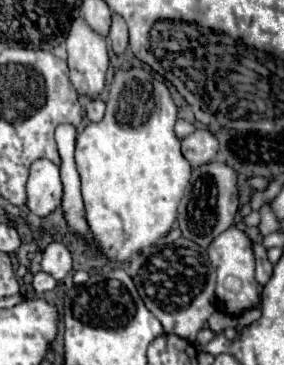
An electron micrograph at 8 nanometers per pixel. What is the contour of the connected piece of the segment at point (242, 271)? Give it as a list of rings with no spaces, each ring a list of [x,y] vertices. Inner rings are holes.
[[[230,226],[230,230],[222,232],[208,246],[208,256],[218,276],[216,278],[216,298],[218,298],[220,308],[232,316],[240,316],[244,310],[256,308],[260,304],[260,286],[254,278],[254,250],[252,250],[250,236],[242,232],[240,228]]]

